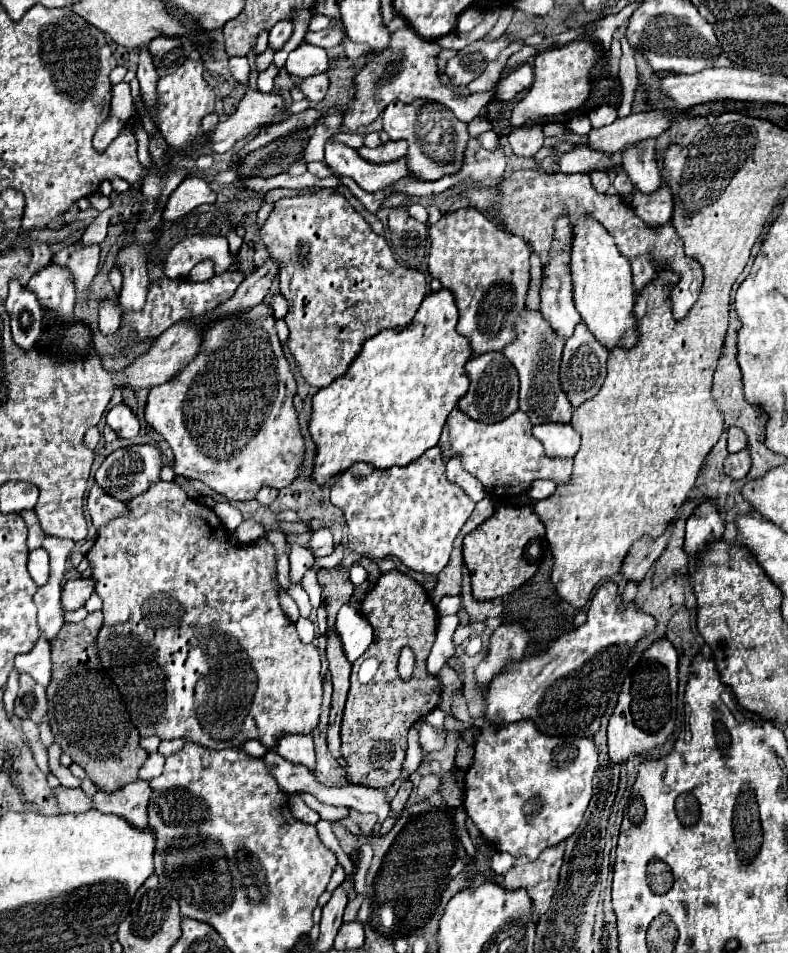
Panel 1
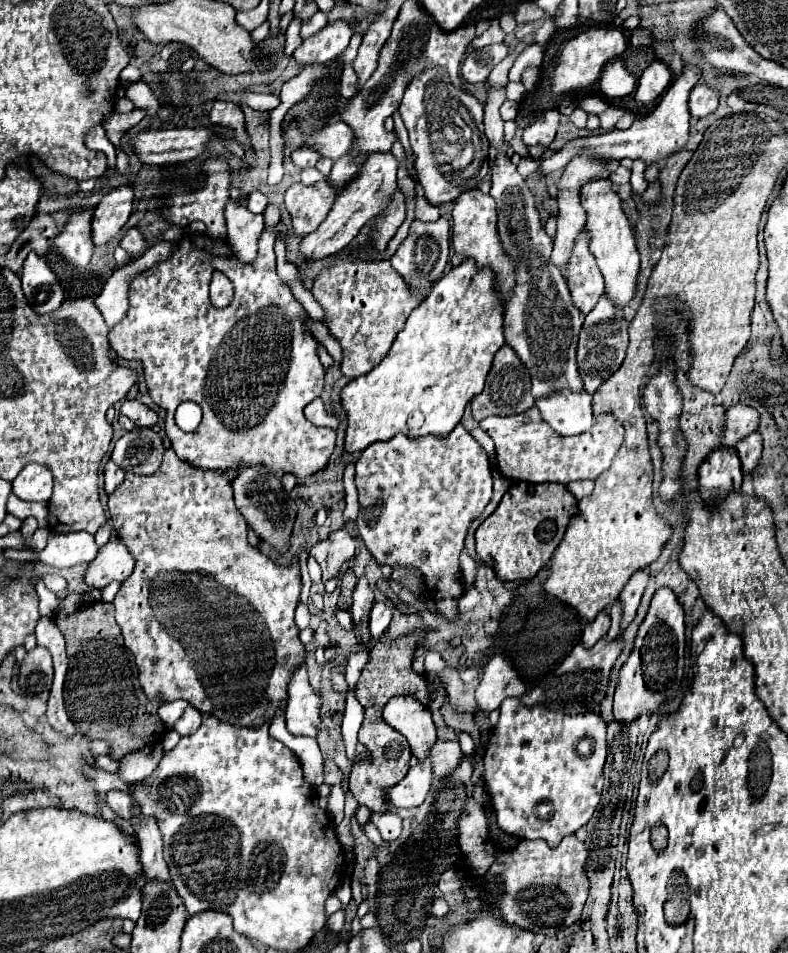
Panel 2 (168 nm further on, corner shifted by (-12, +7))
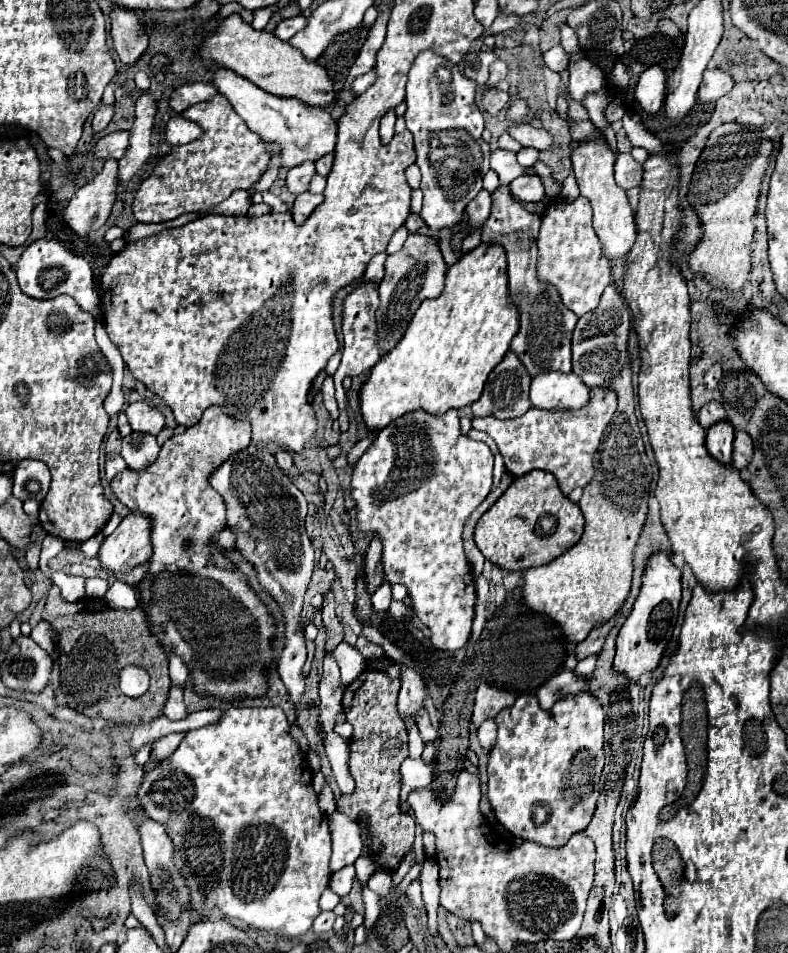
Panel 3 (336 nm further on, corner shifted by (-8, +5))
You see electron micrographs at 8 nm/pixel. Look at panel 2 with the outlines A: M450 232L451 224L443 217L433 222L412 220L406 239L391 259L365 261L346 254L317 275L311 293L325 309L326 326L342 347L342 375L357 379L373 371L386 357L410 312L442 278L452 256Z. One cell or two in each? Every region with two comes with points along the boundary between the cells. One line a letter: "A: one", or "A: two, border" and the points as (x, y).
A: two, border (389, 260), (391, 266), (411, 290), (414, 292), (423, 289), (428, 290)

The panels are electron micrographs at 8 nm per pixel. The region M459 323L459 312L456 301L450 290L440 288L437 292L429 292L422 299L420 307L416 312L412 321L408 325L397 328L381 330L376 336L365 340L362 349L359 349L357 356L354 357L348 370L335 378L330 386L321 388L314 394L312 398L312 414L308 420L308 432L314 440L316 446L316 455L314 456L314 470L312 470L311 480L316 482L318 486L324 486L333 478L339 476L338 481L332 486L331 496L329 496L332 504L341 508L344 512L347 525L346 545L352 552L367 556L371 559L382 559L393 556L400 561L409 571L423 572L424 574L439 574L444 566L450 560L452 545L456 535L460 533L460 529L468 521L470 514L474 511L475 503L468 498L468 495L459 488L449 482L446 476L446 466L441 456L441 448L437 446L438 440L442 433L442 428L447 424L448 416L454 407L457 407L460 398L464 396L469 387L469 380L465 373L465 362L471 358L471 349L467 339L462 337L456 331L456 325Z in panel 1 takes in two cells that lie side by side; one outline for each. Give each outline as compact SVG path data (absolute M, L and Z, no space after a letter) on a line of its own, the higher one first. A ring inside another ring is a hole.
M440 288L429 292L408 325L381 330L365 340L348 370L314 394L308 420L308 432L316 446L311 480L324 486L330 478L346 473L350 466L360 462L376 470L406 467L423 452L437 446L451 410L457 407L469 387L465 362L471 358L471 349L467 339L456 331L457 323L458 307L450 290Z
M433 446L406 467L376 470L373 466L360 462L350 466L346 473L339 476L332 486L329 498L332 504L344 512L348 528L346 545L352 552L371 559L393 556L407 570L418 573L439 574L444 569L450 560L454 539L474 511L475 503L462 488L449 482L442 457L441 448Z

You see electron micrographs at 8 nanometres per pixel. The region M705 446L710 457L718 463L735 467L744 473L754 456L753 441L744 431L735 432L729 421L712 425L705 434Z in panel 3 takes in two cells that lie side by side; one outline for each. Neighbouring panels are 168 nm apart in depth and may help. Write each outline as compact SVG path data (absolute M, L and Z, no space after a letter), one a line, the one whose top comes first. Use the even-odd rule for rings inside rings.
M729 421L712 425L705 434L705 446L710 457L722 465L731 466L734 436L734 426Z
M744 431L735 432L731 467L735 467L737 471L744 473L753 456L754 447L750 435Z

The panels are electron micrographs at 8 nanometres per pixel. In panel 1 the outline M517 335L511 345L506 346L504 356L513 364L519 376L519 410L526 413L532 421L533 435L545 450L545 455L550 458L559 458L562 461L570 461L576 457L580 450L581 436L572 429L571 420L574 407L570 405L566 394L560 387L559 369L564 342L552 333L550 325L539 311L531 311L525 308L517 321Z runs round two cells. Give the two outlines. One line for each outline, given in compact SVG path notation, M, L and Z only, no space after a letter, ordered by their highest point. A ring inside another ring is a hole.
M525 308L517 321L517 335L511 345L506 346L504 356L513 364L519 376L519 410L526 413L532 421L532 425L544 422L571 424L574 407L570 405L566 394L560 387L559 369L564 342L552 333L550 325L539 311L531 311Z
M544 422L533 425L532 432L550 458L570 461L580 450L581 436L572 429L571 424Z

